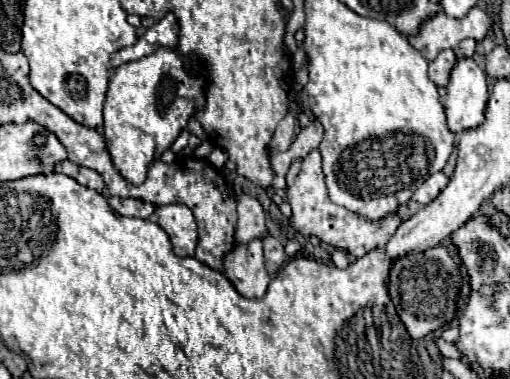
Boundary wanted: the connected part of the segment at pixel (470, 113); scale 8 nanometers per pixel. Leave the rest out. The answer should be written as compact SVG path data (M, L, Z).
M458 57L446 91L444 109L450 131L460 133L484 121L484 107L488 101L486 73L472 57Z

